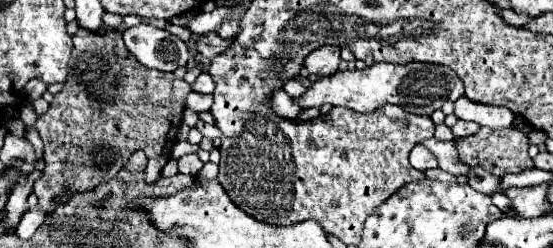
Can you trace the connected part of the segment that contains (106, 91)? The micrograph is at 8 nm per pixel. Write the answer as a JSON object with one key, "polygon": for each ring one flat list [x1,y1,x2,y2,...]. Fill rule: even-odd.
{"polygon":[[79,29,77,35,73,37,73,51,71,51,71,59,69,59,69,75,67,75,65,87,63,87,61,93,55,95,53,103,49,105,49,111,47,111,45,115,36,116,29,102,24,104,20,110,20,118,24,124,26,126,33,125,37,127,37,131,39,131,43,143,45,143,45,163,47,163,47,167,45,167,43,177,37,179,35,191,33,191,33,193,37,195,37,199,39,199,37,207,39,207,41,211,45,211,45,213,53,213,53,209,55,209,55,199,61,197,63,191,71,191,71,193,77,193,77,191,79,191,79,193,85,193,85,191,95,189,95,187,101,185,101,183,107,183,109,179,113,179,113,177,119,173,119,169,123,167,123,163,125,163,137,149,145,151,145,155,147,155,147,173,145,173,145,181,155,183,155,181,161,177,163,167,165,167,167,161,171,159,171,149,173,149,173,145,175,145,175,137,177,137,179,127,181,127,181,119,183,119,183,109,185,109,185,97,187,97,187,93,191,93,191,87,189,87,183,79,177,79,173,73,163,73,163,71,155,71,155,69,143,67,143,65,127,51,127,47,125,47,123,37,121,37,119,31,107,31,105,35,101,35,101,33,91,33,91,31,87,31,87,29]]}

